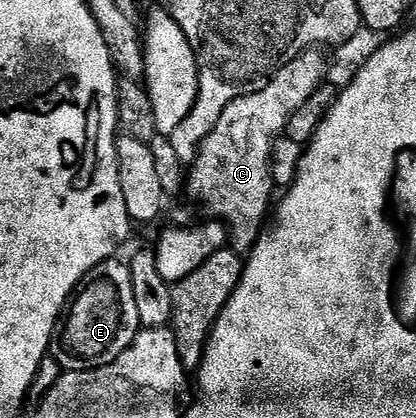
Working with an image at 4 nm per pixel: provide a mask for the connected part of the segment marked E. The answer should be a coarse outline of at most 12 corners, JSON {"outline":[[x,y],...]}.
{"outline":[[117,257],[70,293],[48,354],[63,371],[112,364],[140,329]]}

